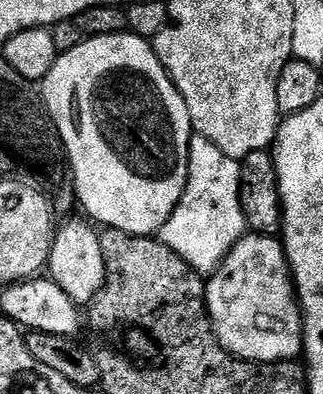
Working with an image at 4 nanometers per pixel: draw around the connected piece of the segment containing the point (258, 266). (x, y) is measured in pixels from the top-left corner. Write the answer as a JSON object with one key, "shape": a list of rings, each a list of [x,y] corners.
{"shape":[[[247,234],[236,242],[213,276],[206,280],[206,309],[220,346],[239,360],[252,360],[255,364],[279,364],[282,360],[297,361],[303,355],[302,306],[286,259],[283,241],[278,236]]]}

